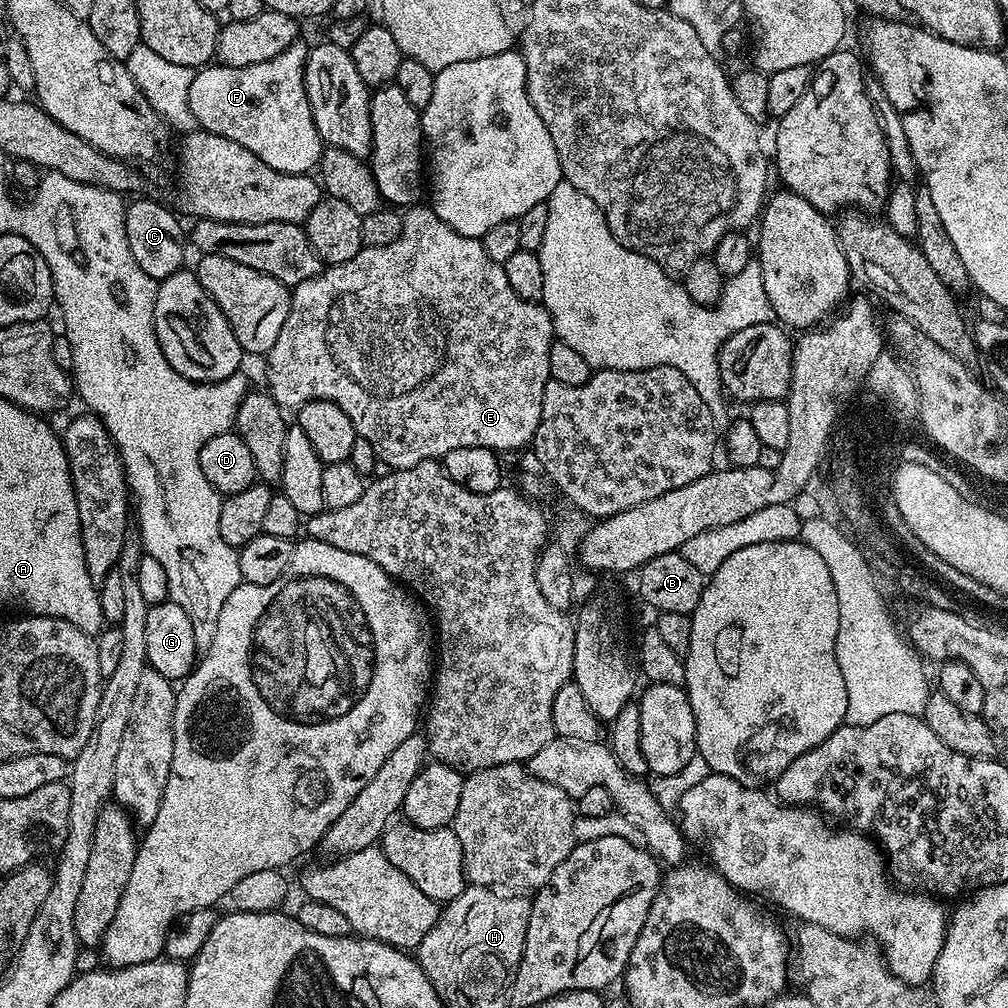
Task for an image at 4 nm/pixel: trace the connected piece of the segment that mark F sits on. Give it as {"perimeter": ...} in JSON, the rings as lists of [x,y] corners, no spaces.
{"perimeter":[[[291,44],[278,58],[258,62],[254,66],[226,68],[205,66],[190,82],[190,110],[203,131],[246,146],[250,154],[258,154],[266,166],[286,174],[308,174],[320,163],[325,143],[314,126],[310,102],[306,98],[304,67],[309,45]]]}

